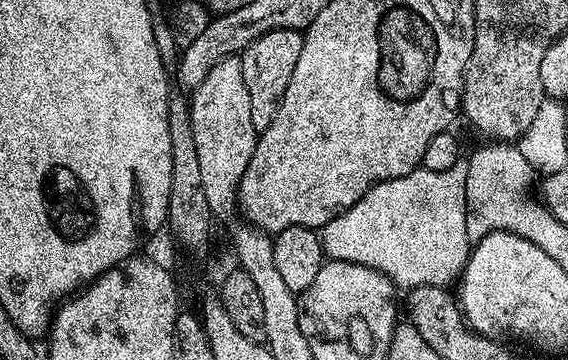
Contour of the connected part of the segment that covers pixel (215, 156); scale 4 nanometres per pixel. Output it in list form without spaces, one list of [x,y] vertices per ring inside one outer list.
[[[231,56],[213,66],[204,80],[193,87],[189,103],[204,196],[211,215],[215,219],[226,218],[230,209],[235,209],[238,185],[244,176],[244,168],[248,168],[248,160],[252,160],[260,133],[252,128],[252,103],[248,97],[248,87],[244,85],[241,57]]]

